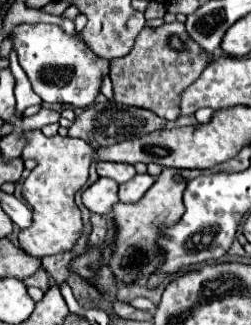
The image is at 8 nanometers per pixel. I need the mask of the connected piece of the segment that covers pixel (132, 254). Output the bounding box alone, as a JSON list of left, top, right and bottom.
[109,169,203,283]

